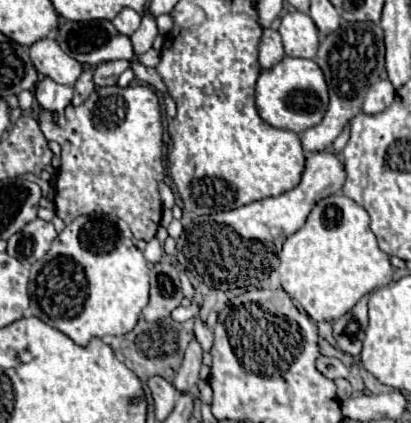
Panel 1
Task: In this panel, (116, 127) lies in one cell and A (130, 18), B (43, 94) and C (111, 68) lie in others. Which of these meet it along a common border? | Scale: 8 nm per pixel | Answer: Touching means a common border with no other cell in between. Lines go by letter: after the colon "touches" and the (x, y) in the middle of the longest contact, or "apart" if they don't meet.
A: apart
B: touches (46, 110)
C: touches (107, 85)

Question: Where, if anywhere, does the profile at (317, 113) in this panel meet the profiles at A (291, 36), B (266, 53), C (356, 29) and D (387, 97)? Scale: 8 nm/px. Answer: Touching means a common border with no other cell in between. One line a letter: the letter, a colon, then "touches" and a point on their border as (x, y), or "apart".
A: touches (299, 57)
B: touches (274, 64)
C: touches (328, 97)
D: apart

